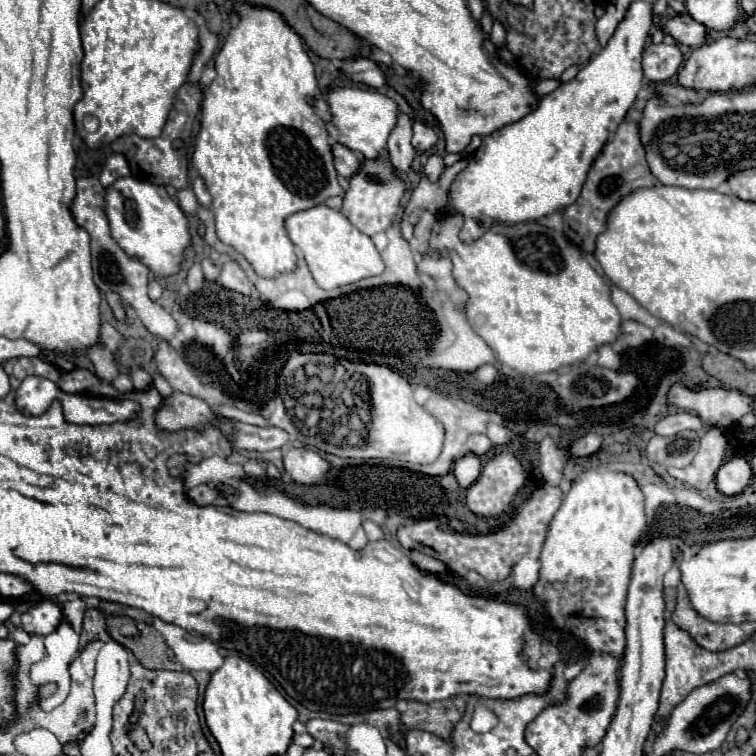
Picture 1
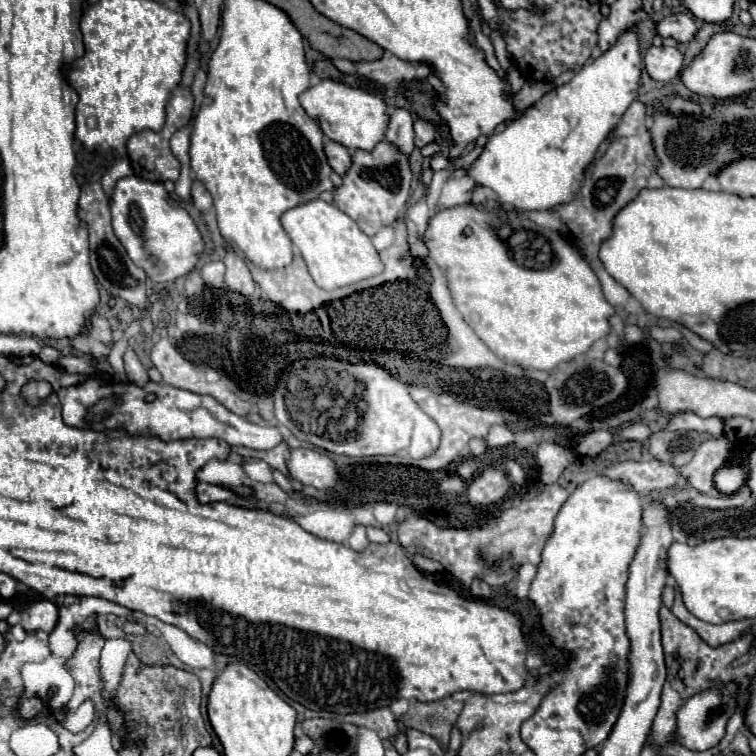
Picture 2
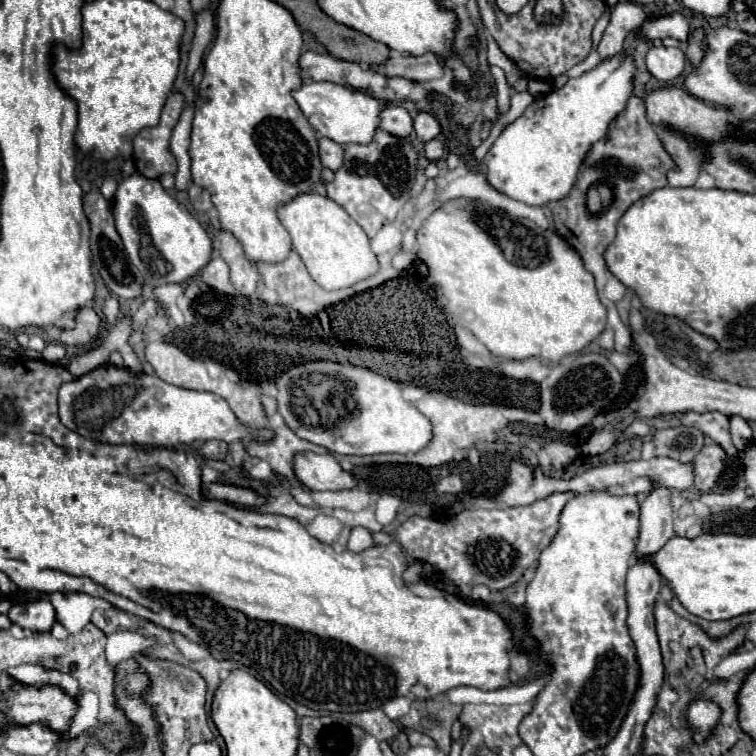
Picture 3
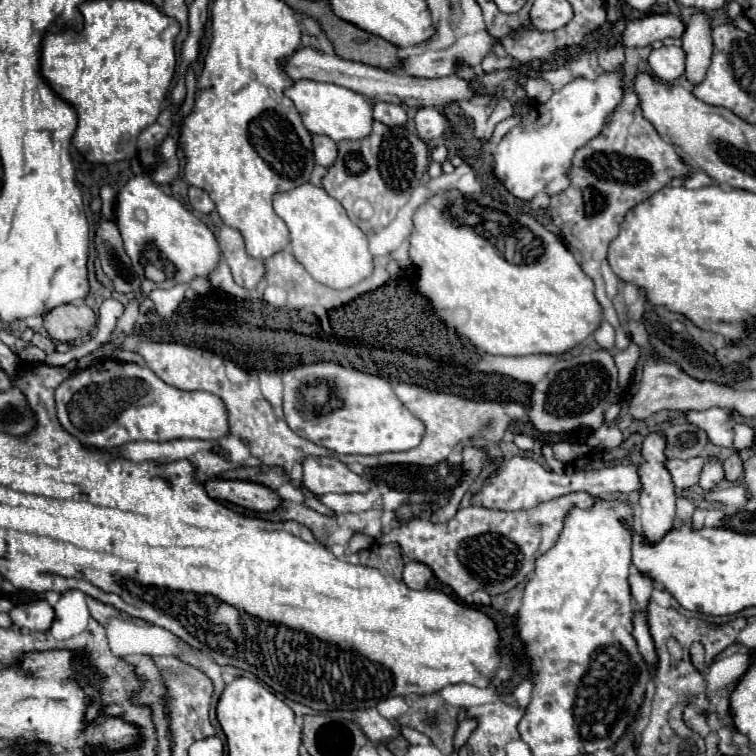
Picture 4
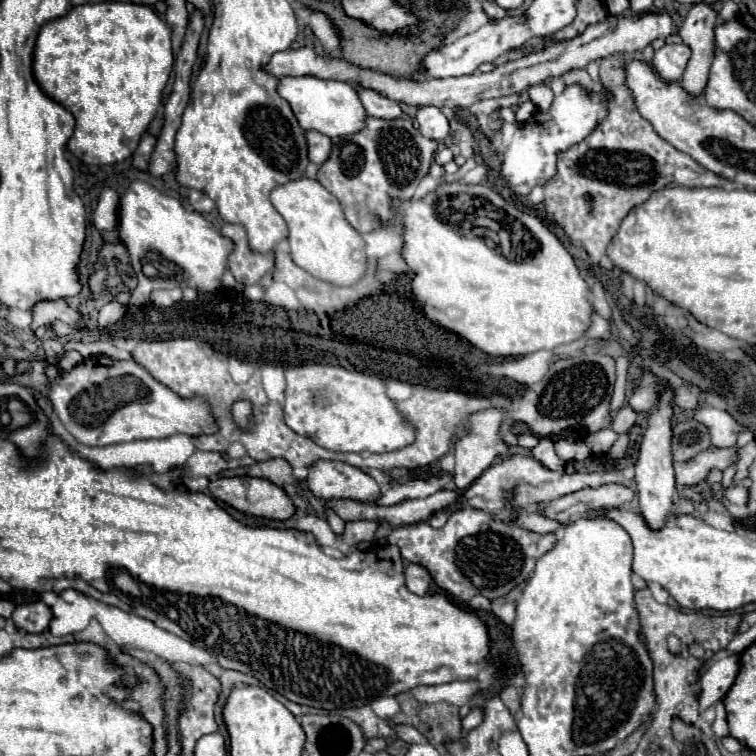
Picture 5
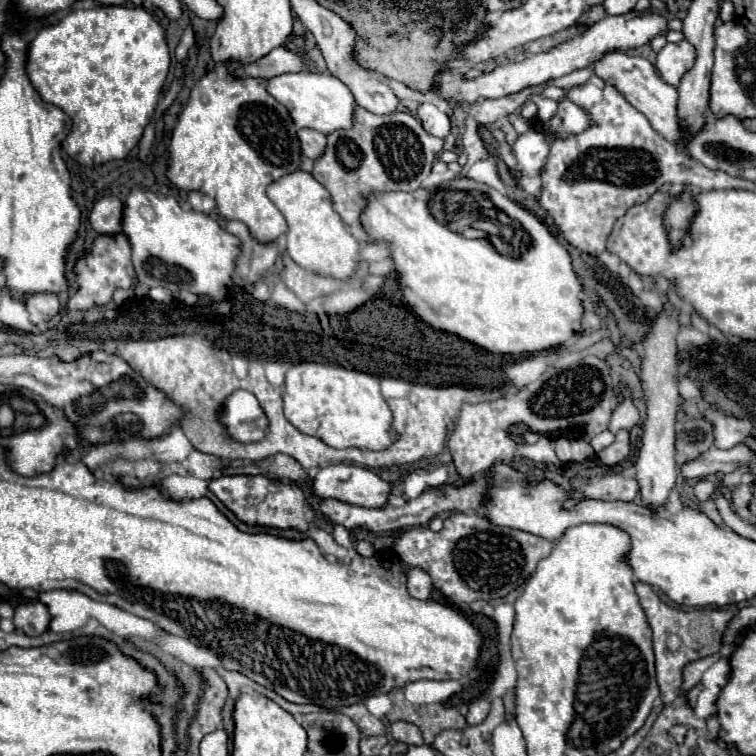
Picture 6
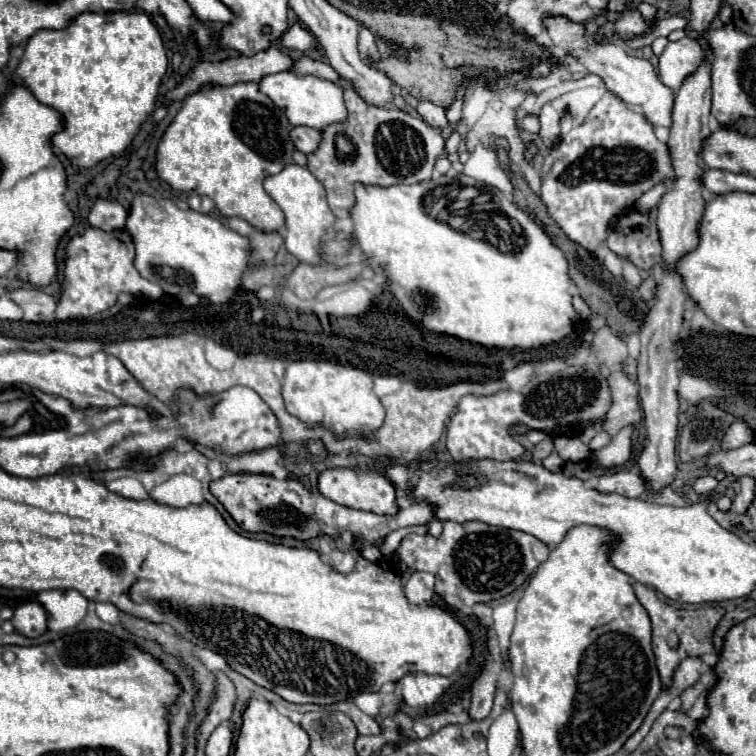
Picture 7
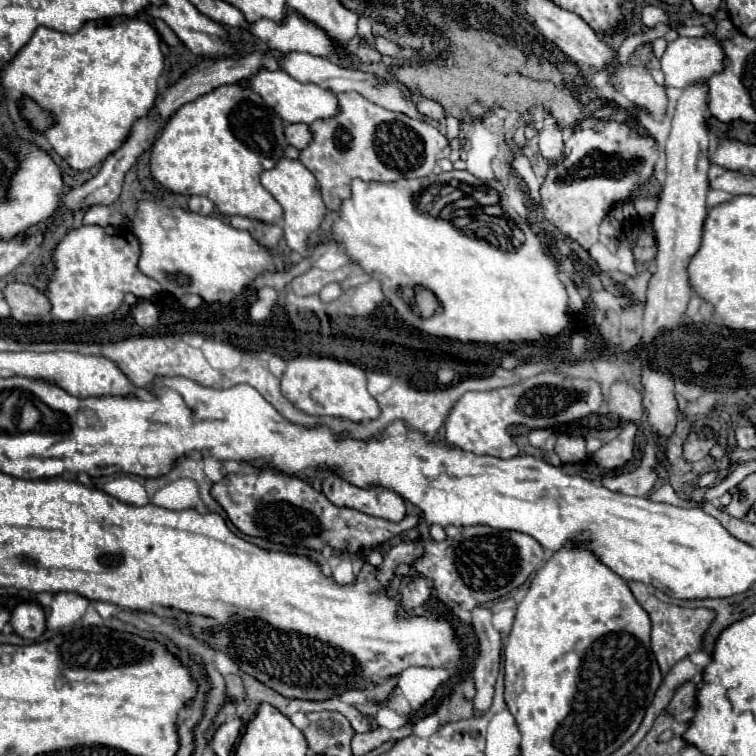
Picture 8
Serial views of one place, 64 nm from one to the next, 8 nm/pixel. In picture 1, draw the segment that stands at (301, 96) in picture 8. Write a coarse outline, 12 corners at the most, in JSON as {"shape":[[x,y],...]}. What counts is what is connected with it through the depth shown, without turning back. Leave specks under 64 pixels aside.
{"shape":[[334,86],[324,94],[334,142],[378,158],[398,108],[388,96]]}

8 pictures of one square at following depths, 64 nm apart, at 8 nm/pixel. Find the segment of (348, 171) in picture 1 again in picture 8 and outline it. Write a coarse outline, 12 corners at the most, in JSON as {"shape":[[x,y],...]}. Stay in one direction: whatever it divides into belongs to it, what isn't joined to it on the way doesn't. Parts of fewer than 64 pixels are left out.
{"shape":[[306,124],[284,128],[288,144],[306,148],[312,138]]}

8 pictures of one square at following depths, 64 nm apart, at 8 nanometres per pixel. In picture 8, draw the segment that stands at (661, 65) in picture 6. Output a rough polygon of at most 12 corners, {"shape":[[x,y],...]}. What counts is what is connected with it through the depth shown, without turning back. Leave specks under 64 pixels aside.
{"shape":[[724,18],[710,36],[676,38],[662,56],[673,116],[688,84],[724,68],[724,40],[736,34]]}

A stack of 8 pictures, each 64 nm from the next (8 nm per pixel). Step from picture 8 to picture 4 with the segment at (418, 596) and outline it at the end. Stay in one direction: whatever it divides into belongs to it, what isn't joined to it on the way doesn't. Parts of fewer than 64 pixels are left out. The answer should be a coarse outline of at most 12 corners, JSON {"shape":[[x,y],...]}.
{"shape":[[408,562],[404,582],[412,590],[424,590],[432,570],[426,564]]}

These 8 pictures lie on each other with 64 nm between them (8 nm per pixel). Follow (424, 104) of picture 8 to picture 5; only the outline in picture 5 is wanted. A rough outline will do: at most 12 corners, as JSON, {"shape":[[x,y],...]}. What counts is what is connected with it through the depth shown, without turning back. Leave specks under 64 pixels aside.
{"shape":[[420,106],[420,132],[442,142],[448,118],[436,106]]}

